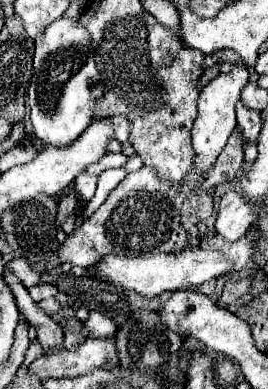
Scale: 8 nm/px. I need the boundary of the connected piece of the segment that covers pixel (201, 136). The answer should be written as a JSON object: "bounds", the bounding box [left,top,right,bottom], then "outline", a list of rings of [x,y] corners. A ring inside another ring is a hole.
{"bounds":[187,63,249,179],"outline":[[[235,63],[235,67],[229,73],[219,73],[215,79],[211,79],[199,95],[199,115],[195,119],[195,125],[191,129],[193,135],[193,143],[195,143],[195,167],[193,173],[187,179],[199,179],[199,175],[203,175],[209,165],[213,165],[213,161],[217,159],[217,155],[223,151],[229,135],[233,133],[237,121],[235,121],[235,105],[239,101],[239,93],[241,89],[247,85],[249,79],[249,71],[243,63]]]}

